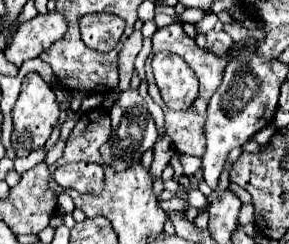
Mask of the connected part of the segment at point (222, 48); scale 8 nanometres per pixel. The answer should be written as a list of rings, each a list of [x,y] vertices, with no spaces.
[[[198,32],[196,44],[204,50],[210,50],[216,56],[224,56],[230,50],[230,46],[234,44],[234,40],[226,32],[208,32],[208,34]]]

